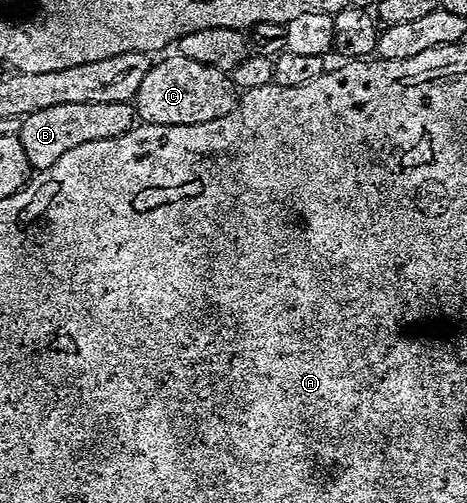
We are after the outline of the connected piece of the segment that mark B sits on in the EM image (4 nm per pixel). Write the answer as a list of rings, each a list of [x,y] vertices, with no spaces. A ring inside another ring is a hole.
[[[92,102],[91,104],[55,104],[55,108],[43,108],[39,112],[31,112],[21,119],[21,131],[17,139],[23,144],[23,152],[27,152],[27,160],[34,171],[46,170],[63,156],[63,152],[71,152],[71,148],[79,148],[79,144],[87,144],[91,140],[107,140],[115,136],[123,136],[135,124],[135,106],[133,102]]]

